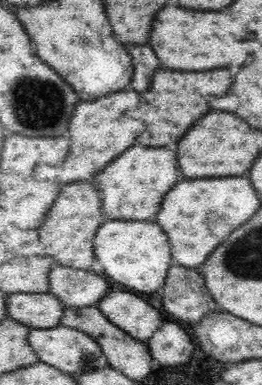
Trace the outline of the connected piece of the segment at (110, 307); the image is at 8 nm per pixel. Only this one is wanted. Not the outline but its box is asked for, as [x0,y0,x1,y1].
[96,289,165,341]

